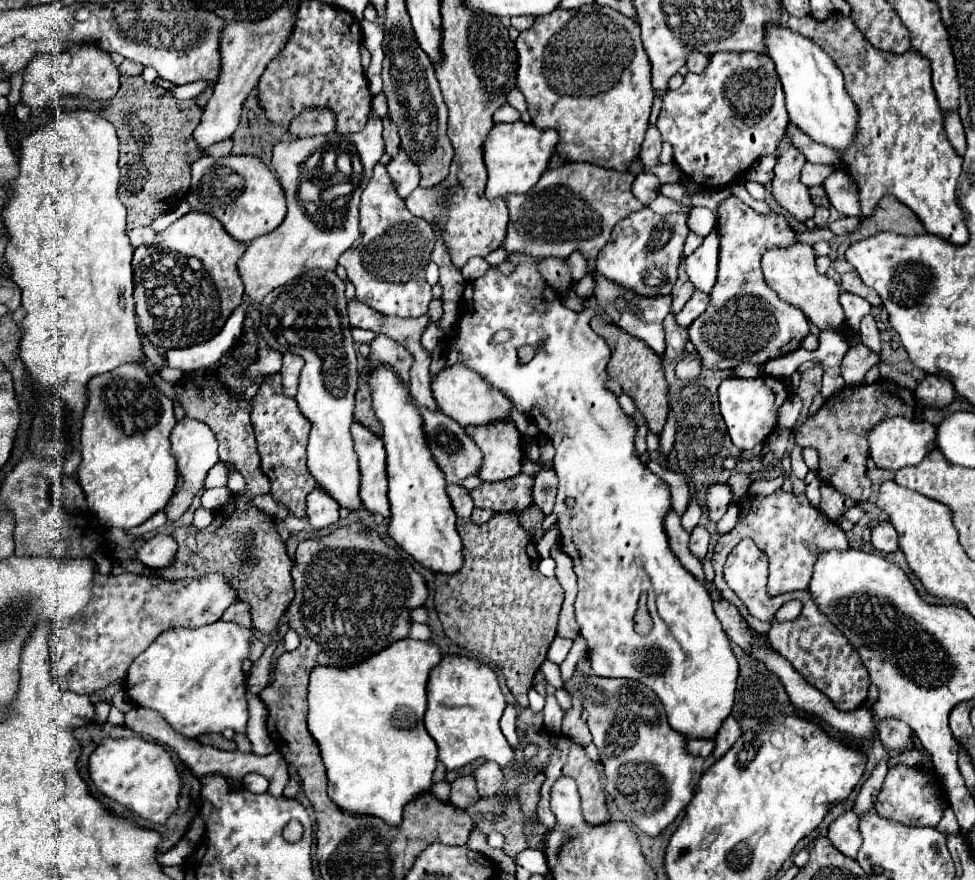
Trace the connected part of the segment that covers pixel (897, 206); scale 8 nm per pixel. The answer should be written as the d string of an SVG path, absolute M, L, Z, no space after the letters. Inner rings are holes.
M886 195L880 205L878 211L870 217L864 219L862 227L854 233L850 233L850 237L840 245L838 249L837 258L835 259L835 270L839 274L848 272L848 269L854 269L853 266L845 259L845 252L847 248L854 243L854 241L862 241L866 237L872 237L880 231L892 231L898 235L922 235L926 233L926 229L922 227L920 219L914 215L912 209L908 209L904 203L900 203L896 197Z

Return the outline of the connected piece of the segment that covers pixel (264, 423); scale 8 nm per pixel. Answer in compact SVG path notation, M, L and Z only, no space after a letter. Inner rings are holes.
M280 373L266 375L258 393L252 399L252 427L256 433L258 453L262 459L262 471L270 479L270 495L282 503L290 515L306 515L306 497L316 487L314 477L306 467L306 445L310 433L310 421L300 413L294 399L282 395Z

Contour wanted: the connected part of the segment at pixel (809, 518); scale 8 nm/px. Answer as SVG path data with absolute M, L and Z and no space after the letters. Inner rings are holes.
M774 491L772 495L766 497L748 497L742 505L740 505L740 519L736 523L736 527L730 533L724 533L716 547L714 547L714 571L716 571L716 585L722 591L722 595L734 603L740 613L744 615L744 619L756 629L756 631L768 631L770 623L766 621L758 621L756 617L752 617L746 609L746 605L738 599L738 595L726 585L724 581L724 573L722 573L722 565L728 557L728 553L746 537L754 539L754 543L768 555L770 559L770 579L768 579L768 591L772 595L780 595L780 593L788 593L788 591L805 590L810 587L810 577L812 577L812 569L814 569L814 561L818 561L818 557L824 551L830 549L838 549L838 551L846 551L848 539L844 535L844 531L832 523L826 515L822 515L818 509L814 509L806 497L798 497L786 491Z

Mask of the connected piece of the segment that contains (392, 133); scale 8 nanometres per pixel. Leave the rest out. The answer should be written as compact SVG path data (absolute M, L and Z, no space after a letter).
M384 117L382 119L384 123L384 141L386 141L386 153L390 157L394 157L400 149L400 137L398 137L398 131L396 131L396 125L392 123L390 117Z

